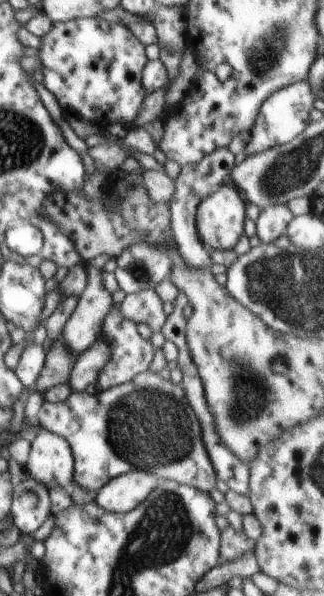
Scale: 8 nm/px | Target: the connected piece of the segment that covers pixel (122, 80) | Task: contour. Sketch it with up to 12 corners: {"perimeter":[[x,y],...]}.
{"perimeter":[[98,17],[41,37],[63,113],[135,127],[145,45]]}

